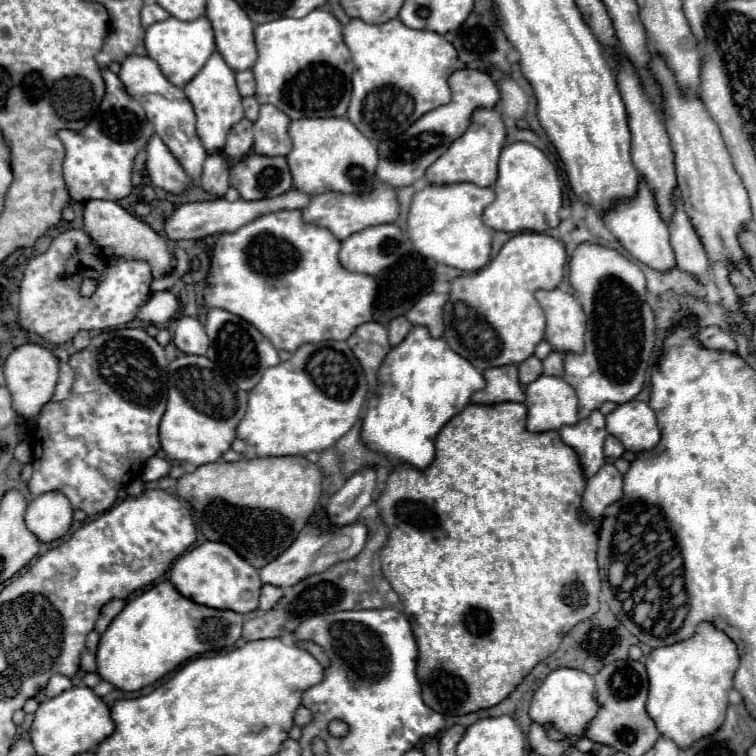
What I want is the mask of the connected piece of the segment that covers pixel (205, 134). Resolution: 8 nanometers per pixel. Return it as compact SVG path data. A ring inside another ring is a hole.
M213 52L201 72L185 86L185 94L197 114L197 136L205 144L207 152L219 152L225 146L225 136L229 128L243 120L243 106L235 84L235 72L225 64L219 52Z

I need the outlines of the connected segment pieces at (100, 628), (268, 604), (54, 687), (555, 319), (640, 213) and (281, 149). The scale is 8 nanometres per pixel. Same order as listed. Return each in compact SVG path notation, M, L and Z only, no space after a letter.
M111 600L109 604L105 604L105 606L101 608L101 616L99 616L97 624L95 624L95 630L97 630L99 634L103 634L103 632L107 630L107 626L111 624L111 620L121 612L123 606L125 606L125 600Z
M263 586L261 588L261 598L259 598L259 610L263 610L263 612L267 612L269 608L273 608L277 602L279 602L279 598L283 596L283 588L279 588L279 586Z
M57 674L57 676L53 676L53 678L47 682L43 694L45 694L47 698L53 698L53 696L59 696L61 692L65 692L65 690L69 690L69 688L71 688L71 680L69 680L67 676Z
M537 290L537 302L547 316L545 340L555 352L583 352L585 340L585 312L573 294L553 290Z
M639 178L639 188L635 196L615 202L609 210L601 214L601 220L605 228L623 244L623 248L639 262L651 266L653 270L661 270L661 272L667 272L675 266L675 256L669 244L669 226L661 218L655 196L643 178Z
M263 104L259 120L253 124L255 144L253 150L263 156L287 156L291 138L287 134L289 118L273 104Z

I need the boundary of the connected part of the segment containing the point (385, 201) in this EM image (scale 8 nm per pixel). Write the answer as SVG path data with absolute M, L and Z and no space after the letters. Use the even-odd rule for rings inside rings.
M375 186L371 192L365 194L325 192L321 196L315 196L313 204L309 204L309 208L303 208L303 212L305 212L305 220L313 224L321 224L323 228L329 228L339 240L345 240L347 236L363 228L395 222L399 218L399 200L397 200L397 192L391 186Z

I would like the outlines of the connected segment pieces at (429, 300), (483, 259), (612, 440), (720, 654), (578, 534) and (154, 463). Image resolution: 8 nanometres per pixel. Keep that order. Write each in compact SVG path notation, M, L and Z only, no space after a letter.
M425 294L425 296L419 300L419 304L415 304L415 306L405 314L405 318L407 318L413 326L427 326L431 338L441 338L441 334L443 334L443 312L441 312L441 308L443 308L443 306L445 306L445 294Z
M473 182L455 184L427 184L415 192L411 210L407 216L407 236L413 248L439 264L459 268L463 272L475 272L483 268L491 258L491 236L493 230L481 222L485 206L495 200L491 186L477 186Z
M607 436L603 452L605 452L607 458L619 458L625 452L625 448L623 448L623 444L615 436Z
M701 622L689 640L653 648L645 666L649 672L647 712L663 736L681 748L689 748L693 740L709 736L713 728L723 724L733 674L739 666L737 646L723 630L711 622Z
M501 402L491 406L469 404L463 412L453 416L449 424L437 434L435 440L435 460L427 470L405 468L399 466L387 478L385 492L375 500L383 522L389 526L389 540L387 546L381 550L381 572L397 592L403 614L407 616L417 648L419 648L419 664L417 664L417 678L423 684L423 698L429 708L439 714L469 714L483 708L491 708L505 700L519 682L547 656L551 656L563 636L581 620L591 618L599 610L599 590L601 580L597 572L597 528L599 524L583 524L583 508L581 508L581 494L585 490L585 472L581 468L577 452L567 446L559 432L539 432L533 434L526 429L527 409L524 404L517 402Z
M153 456L145 462L145 468L141 472L141 480L143 482L155 482L159 478L165 478L169 474L169 470L171 470L171 464L167 460L163 460L159 456Z

